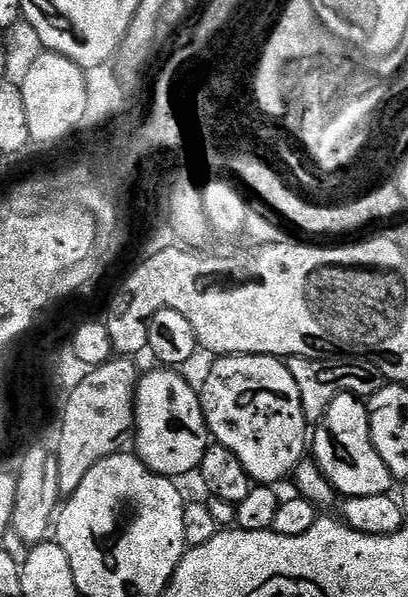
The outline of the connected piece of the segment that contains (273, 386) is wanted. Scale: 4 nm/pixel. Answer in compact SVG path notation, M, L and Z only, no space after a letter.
M218 356L212 361L214 364L210 366L209 373L205 376L205 381L199 384L199 395L201 397L201 409L205 415L205 424L209 428L212 439L216 443L223 445L227 450L231 450L231 454L235 454L235 458L239 458L239 462L243 462L243 466L247 470L249 477L261 486L277 486L284 476L292 477L297 471L298 464L307 456L307 421L303 414L303 406L299 398L299 386L295 386L295 378L291 378L291 370L288 363L284 359L275 356Z

